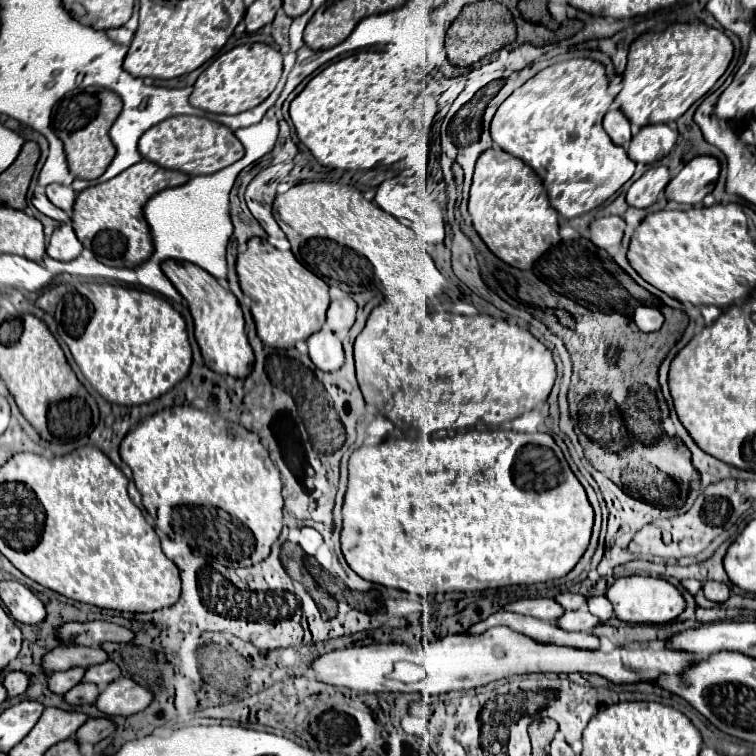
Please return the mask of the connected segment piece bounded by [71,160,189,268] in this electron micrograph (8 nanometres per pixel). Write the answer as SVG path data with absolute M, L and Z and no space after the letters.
M141 160L119 176L85 188L83 192L79 192L71 216L79 242L87 250L91 250L101 264L119 268L139 266L153 254L153 238L143 216L143 206L157 192L185 184L187 180L189 176L183 172L165 170L149 160Z

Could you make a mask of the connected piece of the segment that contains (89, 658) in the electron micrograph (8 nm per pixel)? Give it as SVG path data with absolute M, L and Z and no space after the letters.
M59 646L55 650L51 650L49 654L45 654L43 658L43 666L45 672L57 672L57 670L69 670L73 666L83 666L89 668L93 664L101 664L109 660L109 654L101 648L101 646L93 646L93 648L81 648L81 646Z

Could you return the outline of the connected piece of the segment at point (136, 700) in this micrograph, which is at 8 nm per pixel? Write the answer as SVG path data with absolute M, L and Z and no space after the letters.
M129 676L113 680L97 698L97 706L107 716L129 716L145 710L153 702L153 694Z

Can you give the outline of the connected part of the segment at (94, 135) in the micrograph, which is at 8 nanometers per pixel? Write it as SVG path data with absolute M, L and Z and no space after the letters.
M87 88L65 96L53 114L53 130L65 144L69 170L75 178L97 180L113 162L117 150L109 138L109 128L121 114L121 98L105 88Z

